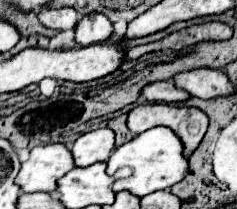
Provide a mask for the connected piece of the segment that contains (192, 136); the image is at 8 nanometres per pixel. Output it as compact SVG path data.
M138 104L128 114L128 128L134 136L160 124L172 128L184 142L186 156L190 156L200 144L208 122L208 116L200 108L176 104Z

